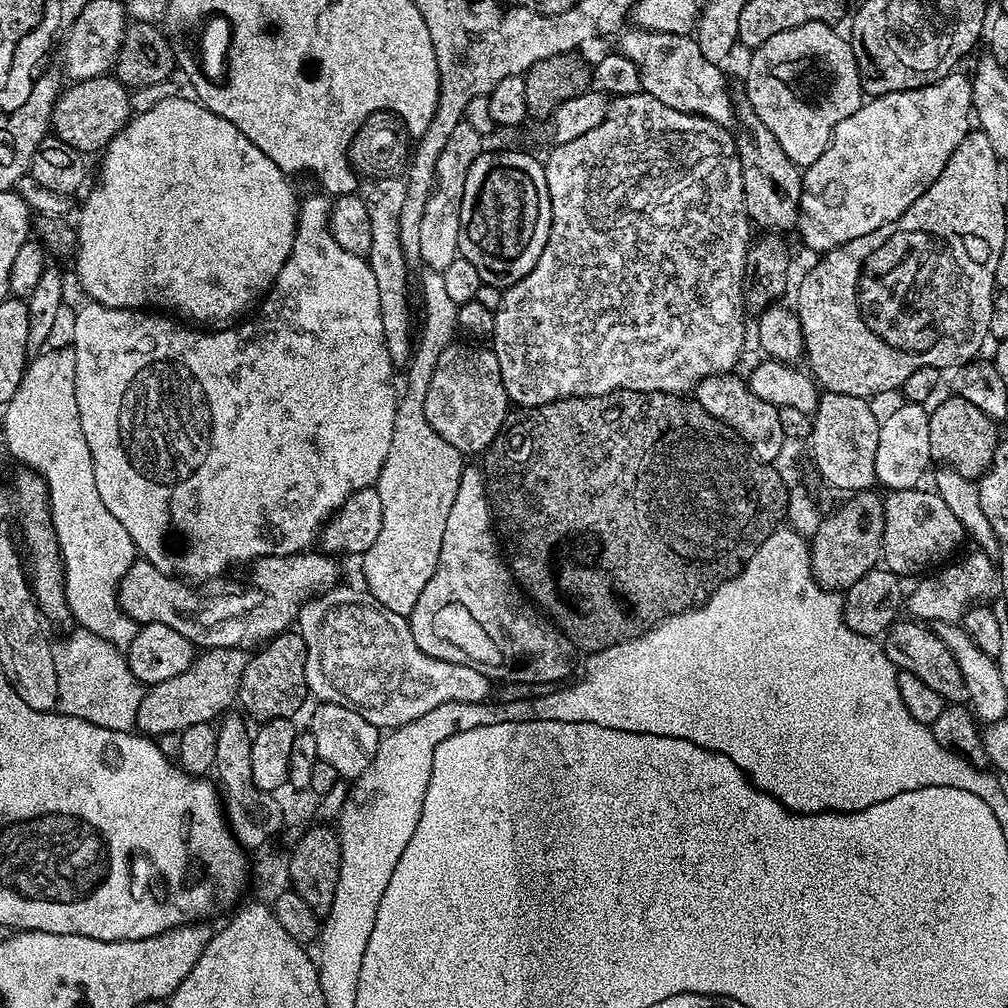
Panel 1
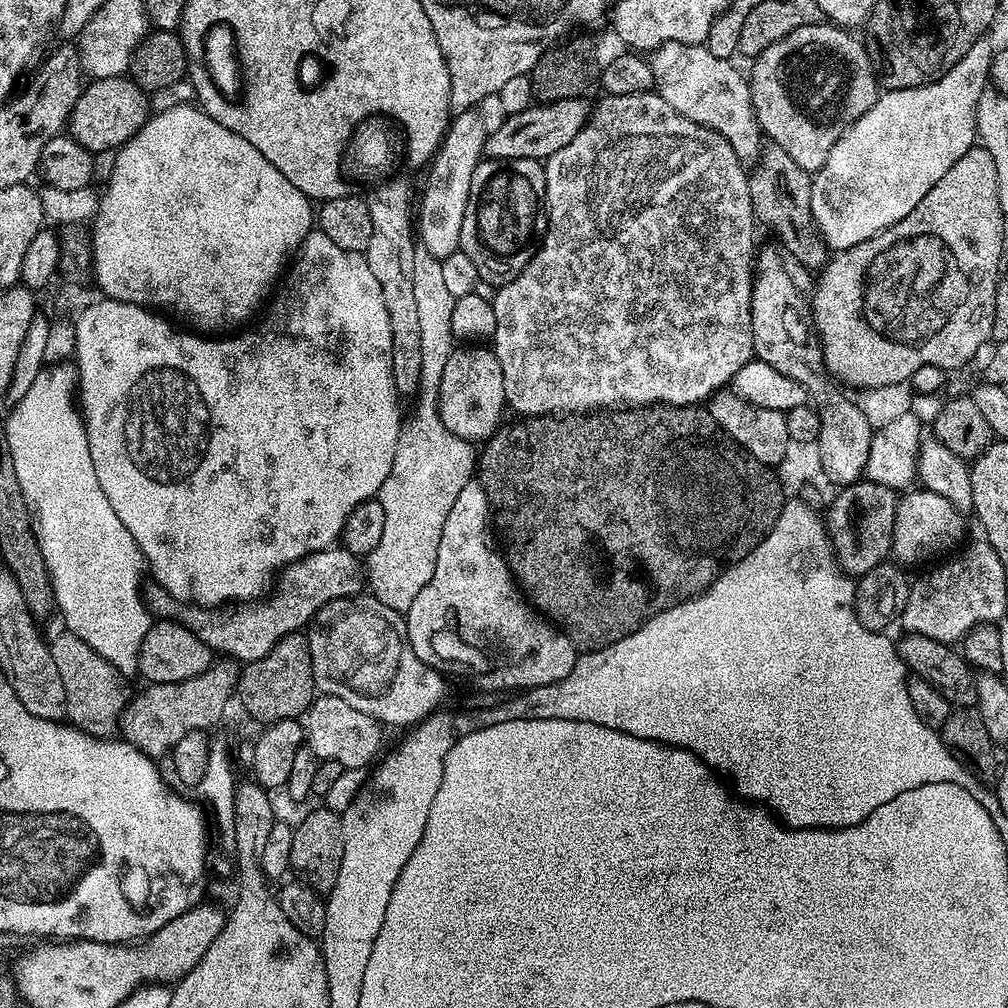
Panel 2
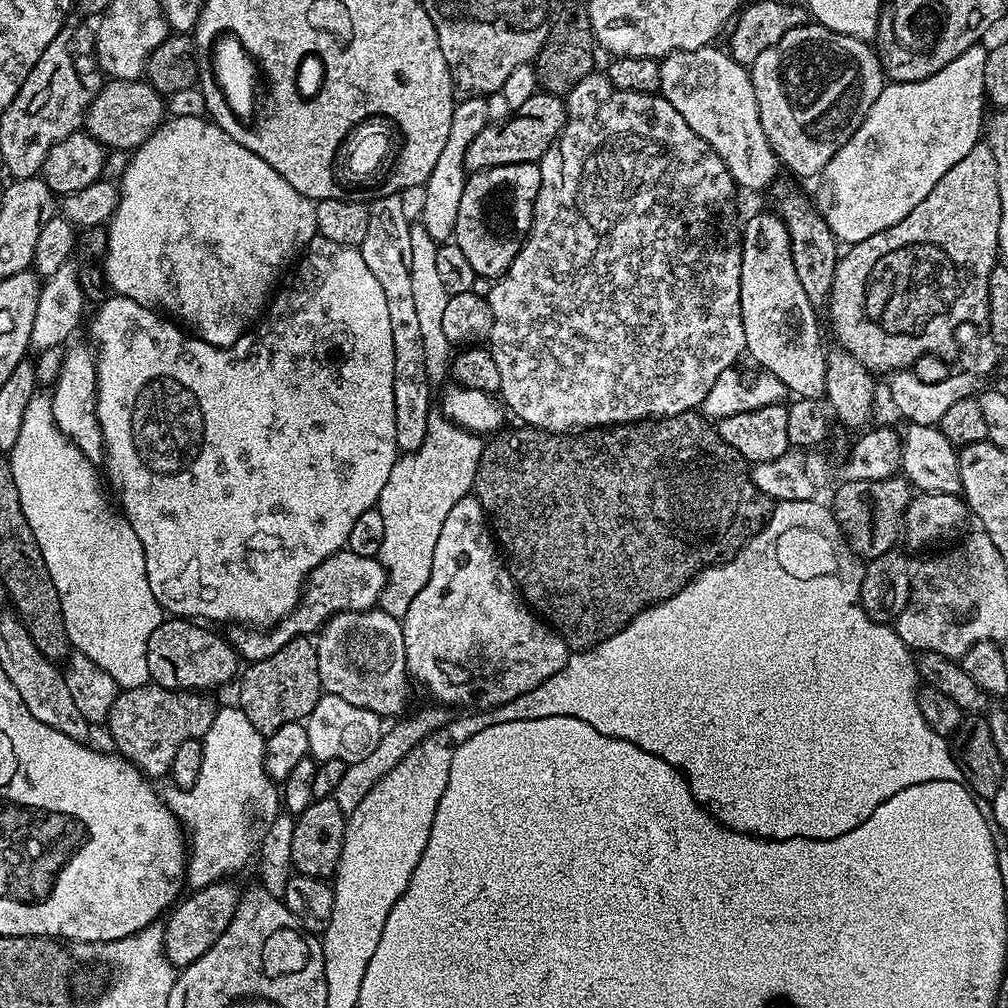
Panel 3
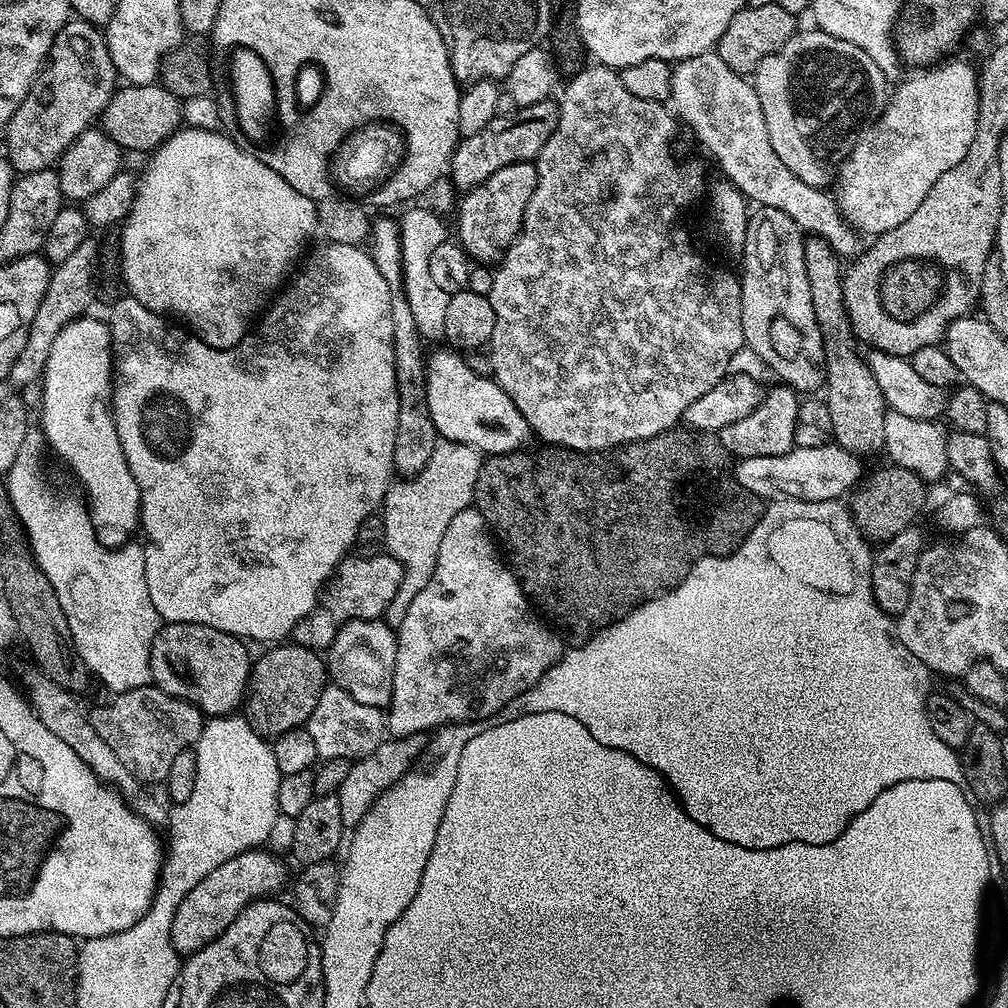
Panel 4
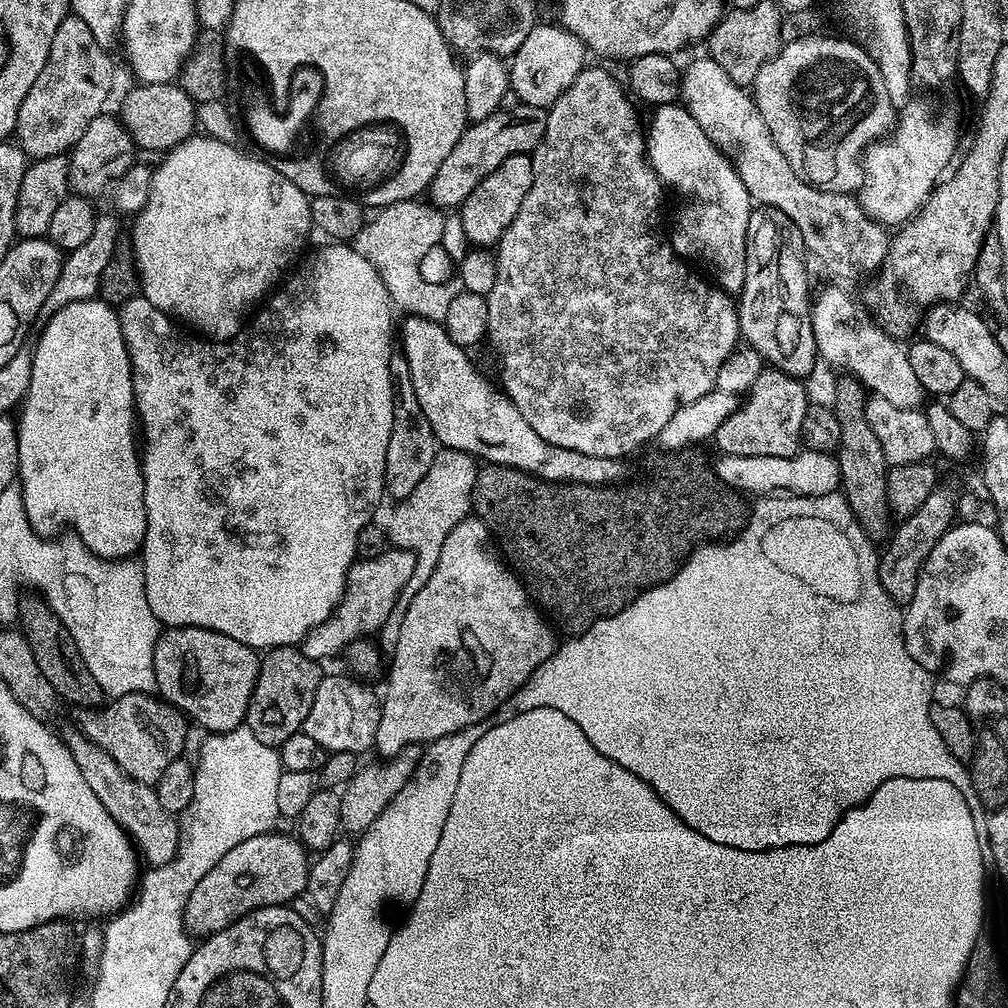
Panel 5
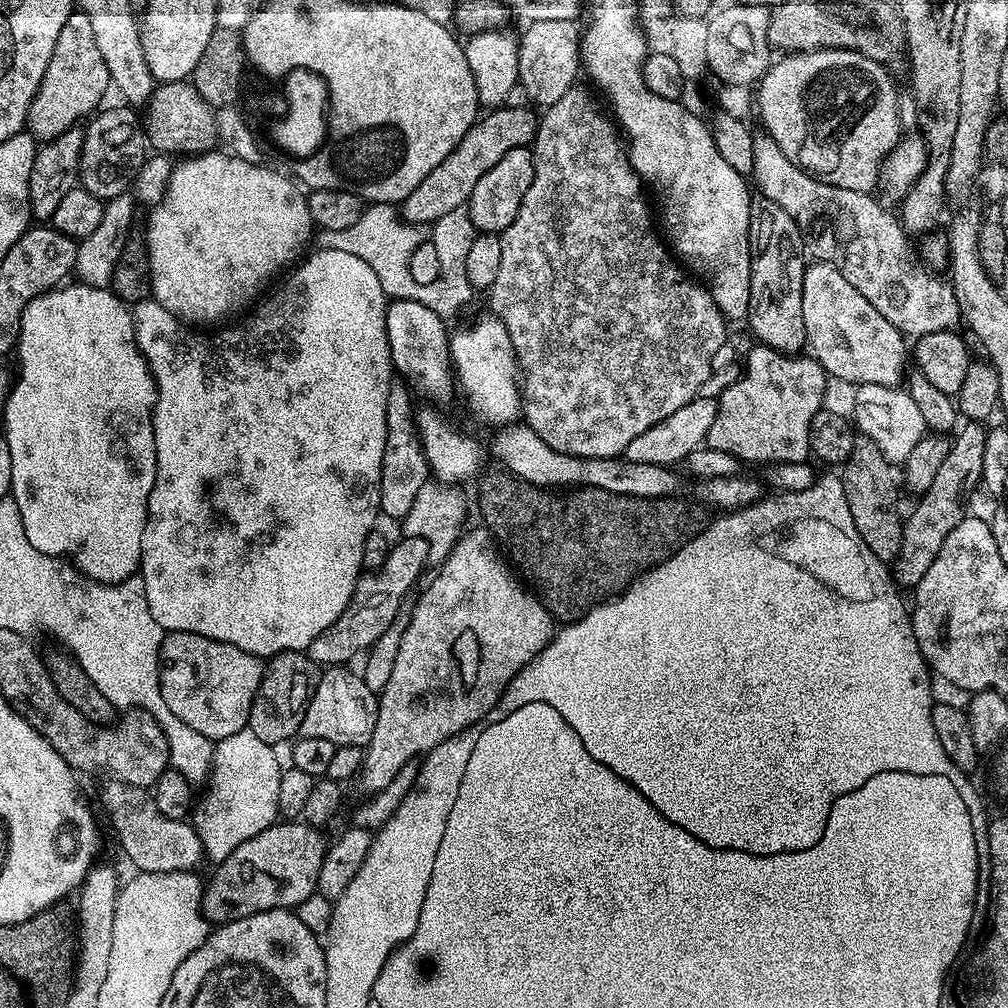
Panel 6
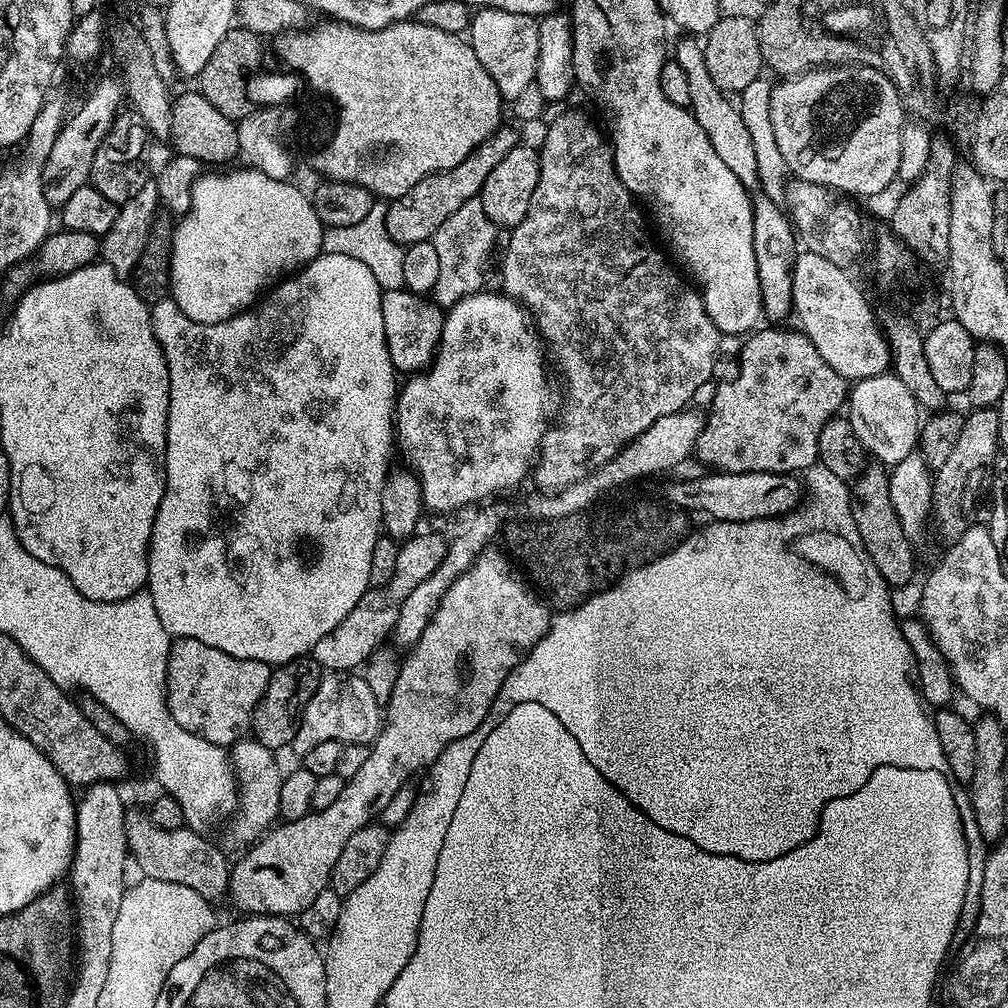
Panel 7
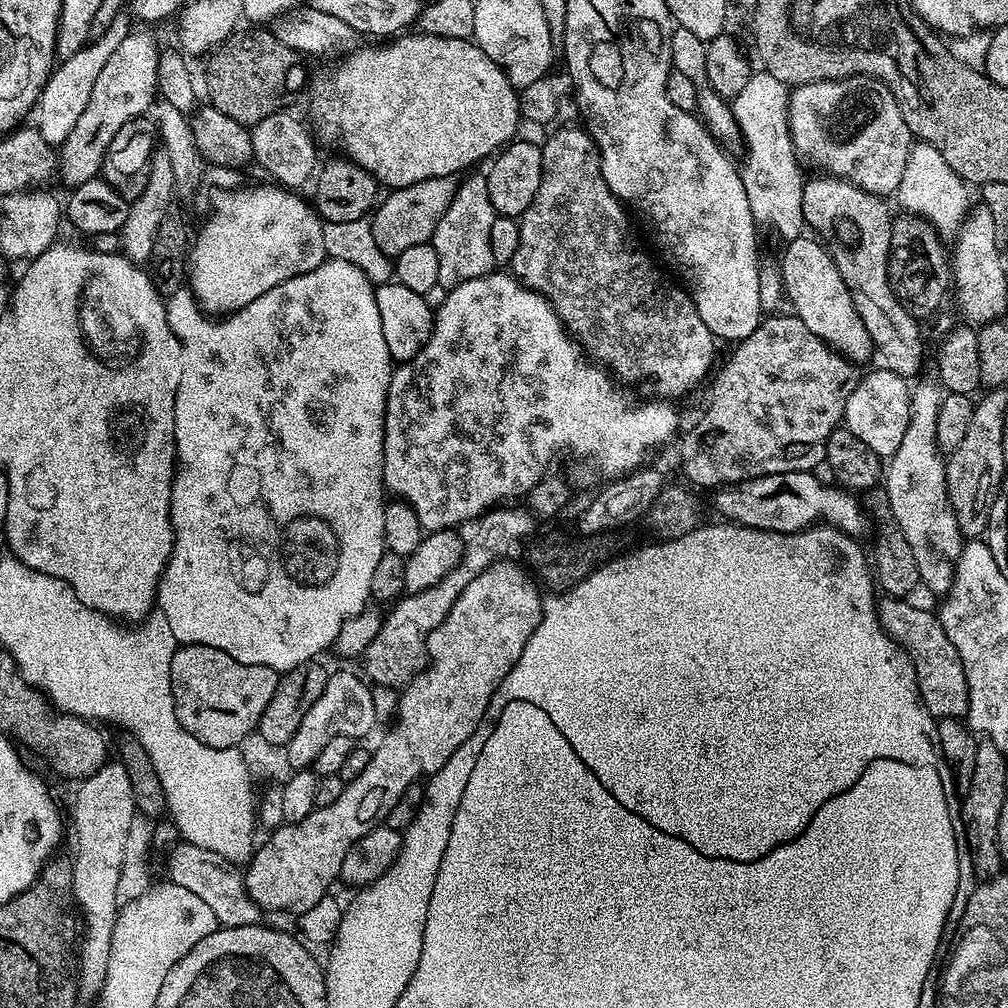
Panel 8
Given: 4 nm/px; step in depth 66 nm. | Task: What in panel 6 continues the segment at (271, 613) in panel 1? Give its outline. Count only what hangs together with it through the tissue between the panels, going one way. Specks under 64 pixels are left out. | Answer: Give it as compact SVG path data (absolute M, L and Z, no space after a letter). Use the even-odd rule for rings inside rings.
M408 536L391 545L386 562L374 574L361 575L356 584L354 594L346 606L346 610L306 650L306 655L321 666L344 666L356 655L367 653L378 642L378 638L390 630L390 622L394 622L394 614L409 599L408 591L415 586L429 567L428 543L426 538Z

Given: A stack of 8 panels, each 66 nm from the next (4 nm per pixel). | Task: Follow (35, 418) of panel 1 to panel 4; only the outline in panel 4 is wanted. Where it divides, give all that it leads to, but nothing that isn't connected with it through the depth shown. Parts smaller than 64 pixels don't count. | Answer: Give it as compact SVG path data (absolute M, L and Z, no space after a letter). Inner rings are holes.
M29 427L26 434L26 442L22 442L22 451L18 454L18 462L14 462L14 466L6 473L6 483L8 485L8 497L12 503L12 509L16 512L16 519L22 525L23 531L26 533L26 543L32 549L32 556L36 560L36 565L42 570L42 574L46 574L46 578L50 578L50 586L54 586L54 594L58 594L58 602L62 606L62 614L66 614L66 622L70 622L70 634L74 638L74 646L76 652L80 656L81 662L88 667L89 673L93 677L96 676L109 688L109 693L125 692L126 690L134 690L135 688L146 688L152 684L152 675L150 674L150 646L154 642L154 638L158 634L158 630L162 627L162 621L158 610L154 610L154 606L150 602L150 590L146 586L146 562L144 561L144 549L136 542L123 544L120 548L108 548L96 539L96 529L92 526L92 520L88 517L88 509L83 503L80 504L76 500L70 498L66 500L55 500L52 492L48 489L48 484L44 481L44 476L40 473L40 455L46 452L46 441L44 433L39 427Z

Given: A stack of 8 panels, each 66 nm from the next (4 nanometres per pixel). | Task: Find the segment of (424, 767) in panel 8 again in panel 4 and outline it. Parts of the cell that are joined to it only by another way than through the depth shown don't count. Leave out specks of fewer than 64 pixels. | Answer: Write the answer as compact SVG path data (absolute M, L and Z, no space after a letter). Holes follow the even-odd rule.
M470 506L450 518L450 526L442 534L442 546L438 546L434 574L418 598L410 602L410 610L398 626L392 701L386 709L387 731L393 737L406 736L416 734L416 728L440 724L445 718L484 716L484 712L505 704L508 696L516 696L520 688L529 688L555 660L554 634L502 559L484 515ZM263 847L252 848L248 852L243 852L222 862L222 866L218 866L218 870L206 874L206 878L202 878L202 882L198 882L198 886L194 886L194 890L190 890L190 894L186 894L186 898L182 898L182 902L178 906L178 914L174 914L172 923L172 945L175 946L181 957L187 958L193 952L202 950L210 942L218 939L226 930L226 926L230 926L230 922L234 922L234 918L238 918L238 914L242 914L242 910L247 904L254 900L271 897L284 883L284 887L289 883L290 872L288 876L287 866L274 853L264 851Z

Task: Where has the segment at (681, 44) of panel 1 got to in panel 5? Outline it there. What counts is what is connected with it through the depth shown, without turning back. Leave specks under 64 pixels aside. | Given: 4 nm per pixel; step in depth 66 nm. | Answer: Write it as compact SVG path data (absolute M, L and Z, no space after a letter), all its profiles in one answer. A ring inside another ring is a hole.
M710 58L696 60L682 72L682 104L706 130L717 148L736 148L734 167L740 173L746 190L757 205L777 207L792 218L801 231L807 251L816 255L830 271L844 280L860 280L879 273L890 247L885 225L866 214L855 195L847 192L824 192L807 184L782 158L766 126L766 118L756 108L756 101L741 85L735 84Z

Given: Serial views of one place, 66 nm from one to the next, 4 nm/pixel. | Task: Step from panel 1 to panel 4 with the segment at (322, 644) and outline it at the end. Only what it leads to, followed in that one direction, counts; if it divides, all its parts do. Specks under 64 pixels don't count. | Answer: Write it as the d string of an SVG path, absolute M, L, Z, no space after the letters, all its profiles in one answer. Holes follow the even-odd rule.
M383 619L346 622L326 649L326 671L331 683L346 690L350 698L358 698L358 702L381 710L387 709L392 701L395 661L396 632L393 625Z

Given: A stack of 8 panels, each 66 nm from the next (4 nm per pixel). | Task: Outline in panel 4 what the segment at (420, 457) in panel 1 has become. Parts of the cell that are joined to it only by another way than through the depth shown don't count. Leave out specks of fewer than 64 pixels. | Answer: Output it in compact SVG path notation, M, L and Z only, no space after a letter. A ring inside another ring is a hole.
M409 207L404 217L399 217L400 241L402 242L402 266L404 267L404 297L410 302L410 314L418 322L418 330L425 341L440 340L445 331L446 308L449 294L433 281L430 275L430 254L438 245L449 239L445 217L433 212L431 207ZM441 439L430 462L419 474L393 483L384 495L382 519L386 530L384 547L387 555L394 557L404 567L402 584L398 594L390 602L386 613L387 623L399 626L410 610L410 602L430 582L438 562L438 546L442 546L442 534L450 526L450 518L473 503L474 486L478 482L480 467L485 457L474 446L462 446L458 442Z

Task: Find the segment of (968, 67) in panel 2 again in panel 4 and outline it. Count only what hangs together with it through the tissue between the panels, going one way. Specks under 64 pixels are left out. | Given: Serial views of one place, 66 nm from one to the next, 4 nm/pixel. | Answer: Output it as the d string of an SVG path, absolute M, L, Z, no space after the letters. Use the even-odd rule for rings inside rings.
M951 60L923 74L913 75L916 76L913 80L906 81L897 92L895 89L890 102L884 105L878 119L871 125L873 128L869 127L856 140L852 153L841 162L834 181L834 199L844 219L857 232L879 234L902 226L902 222L906 222L906 218L910 218L910 214L922 206L934 182L938 182L946 170L958 166L958 162L966 158L966 150L970 150L970 142L974 142L978 126L980 81L977 69L972 69L966 61Z

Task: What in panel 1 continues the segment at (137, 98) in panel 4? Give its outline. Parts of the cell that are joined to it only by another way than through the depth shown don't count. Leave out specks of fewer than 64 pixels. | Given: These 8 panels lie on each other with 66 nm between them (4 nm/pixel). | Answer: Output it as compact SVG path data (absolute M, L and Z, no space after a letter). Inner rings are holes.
M105 74L69 83L61 91L56 105L52 108L51 131L59 140L66 142L66 146L74 146L74 150L85 154L100 154L127 126L133 115L129 89L125 88L115 75Z

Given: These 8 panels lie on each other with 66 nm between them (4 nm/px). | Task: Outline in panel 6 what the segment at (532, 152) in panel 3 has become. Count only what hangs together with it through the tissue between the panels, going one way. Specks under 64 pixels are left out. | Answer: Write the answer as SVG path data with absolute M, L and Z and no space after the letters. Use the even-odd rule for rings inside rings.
M505 106L481 115L460 145L441 164L434 166L434 170L430 170L430 174L418 184L414 194L410 194L410 198L406 198L402 205L402 215L409 224L431 226L438 218L461 211L474 194L474 186L478 186L486 170L502 162L502 158L510 150L528 148L535 141L538 127L537 113L532 113L531 107L528 107L529 109L512 107Z

